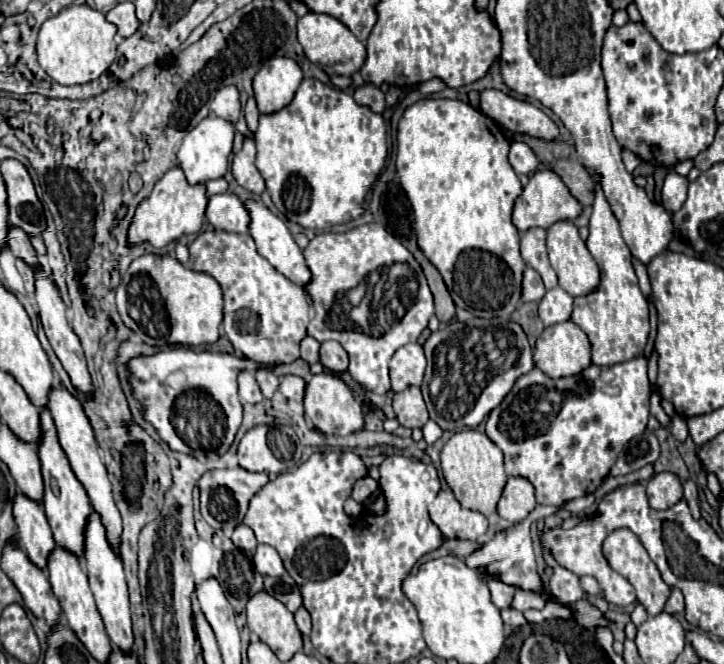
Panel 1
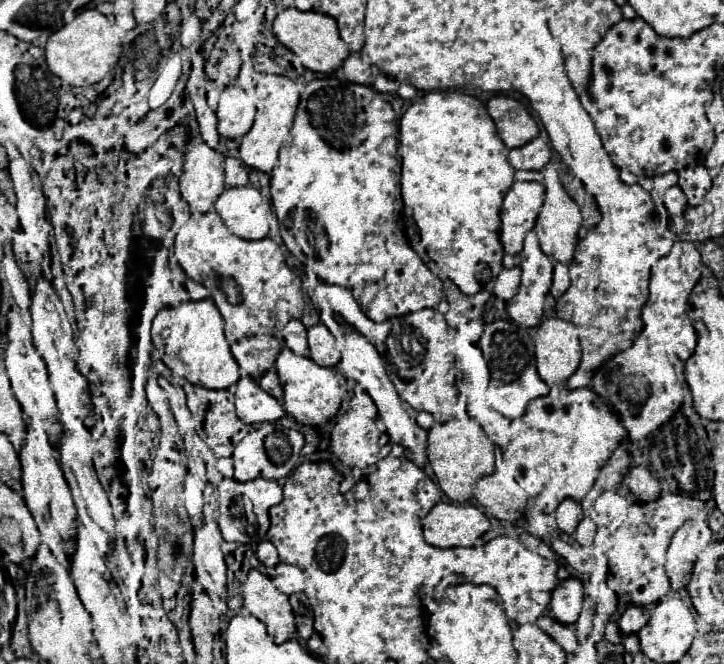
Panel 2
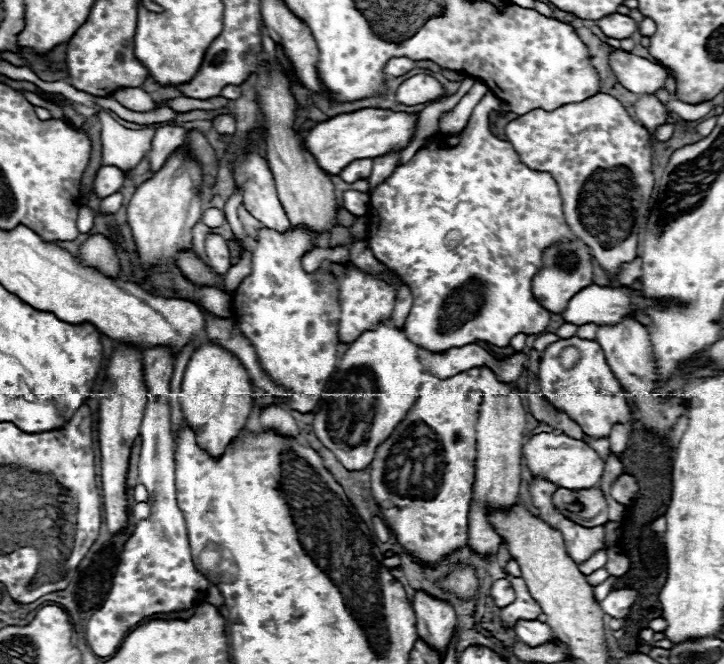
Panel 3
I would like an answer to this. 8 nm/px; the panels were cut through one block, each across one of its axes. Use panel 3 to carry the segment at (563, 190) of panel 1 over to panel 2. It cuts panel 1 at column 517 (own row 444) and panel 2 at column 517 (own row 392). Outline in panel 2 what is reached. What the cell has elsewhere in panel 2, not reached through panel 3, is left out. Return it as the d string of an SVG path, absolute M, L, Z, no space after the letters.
M516 180L504 194L500 212L500 242L508 254L516 254L522 238L532 228L534 216L542 206L544 186L540 182Z

